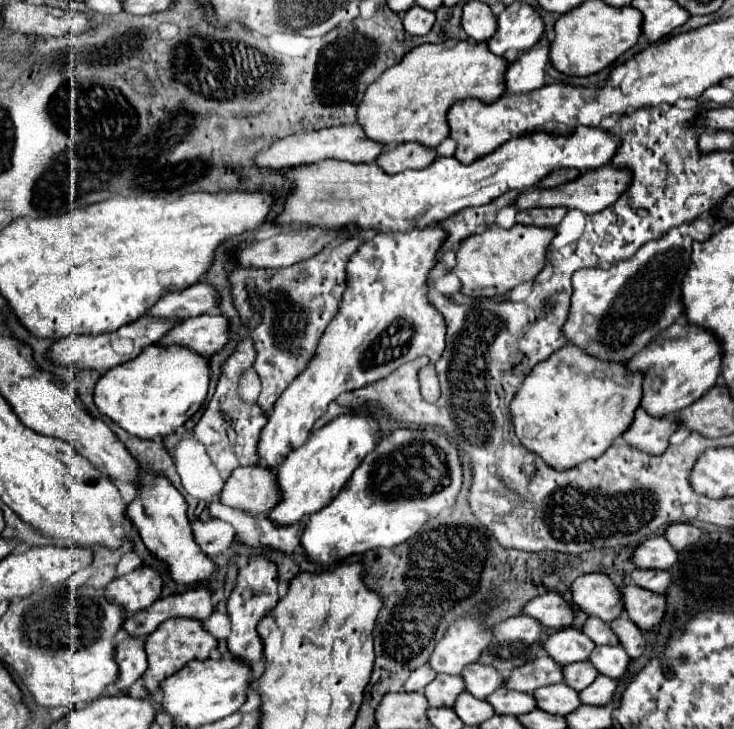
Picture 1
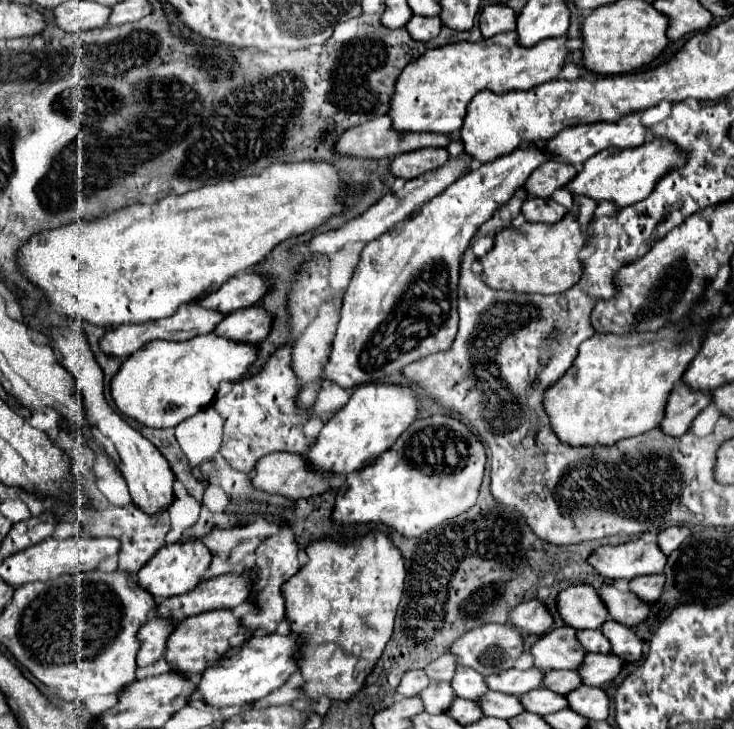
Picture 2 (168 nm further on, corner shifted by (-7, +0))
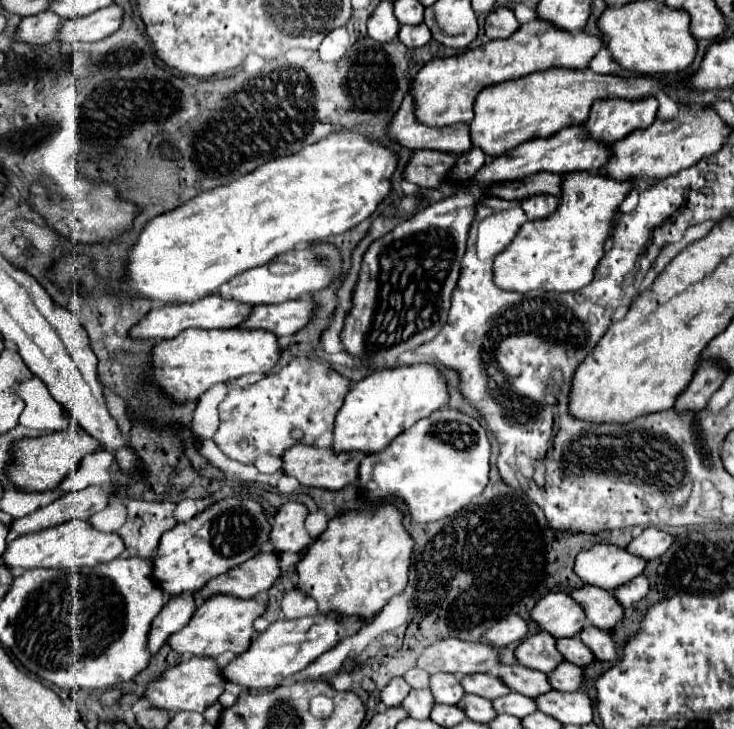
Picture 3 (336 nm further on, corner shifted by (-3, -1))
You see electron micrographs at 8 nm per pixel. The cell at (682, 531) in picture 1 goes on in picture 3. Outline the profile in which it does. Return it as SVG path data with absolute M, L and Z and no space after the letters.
M645 528L639 536L631 540L627 550L645 560L653 560L653 558L663 556L669 550L669 546L673 544L673 540L675 538L669 532L663 532L657 528Z

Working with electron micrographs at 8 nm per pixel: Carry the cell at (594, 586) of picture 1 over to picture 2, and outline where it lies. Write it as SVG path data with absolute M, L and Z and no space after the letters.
M571 585L557 595L557 613L575 631L599 629L607 609L591 585Z

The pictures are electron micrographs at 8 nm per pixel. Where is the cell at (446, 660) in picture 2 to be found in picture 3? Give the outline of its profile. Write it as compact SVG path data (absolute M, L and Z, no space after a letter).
M411 668L407 674L405 674L405 680L413 686L413 688L427 688L429 686L429 678L431 674L421 670L421 668Z

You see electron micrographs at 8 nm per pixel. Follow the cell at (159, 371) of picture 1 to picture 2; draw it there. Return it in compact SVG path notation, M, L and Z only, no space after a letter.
M215 333L197 335L181 343L151 341L123 361L111 381L111 397L123 415L147 427L175 427L185 421L185 417L207 407L221 381L241 379L257 361L257 353L257 343L239 343Z

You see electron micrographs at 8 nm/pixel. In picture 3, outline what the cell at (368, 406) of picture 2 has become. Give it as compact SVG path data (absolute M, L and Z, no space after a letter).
M431 364L399 366L379 370L357 382L345 396L345 402L335 418L333 452L363 452L373 454L383 450L395 436L411 428L417 420L429 416L449 400L441 372Z

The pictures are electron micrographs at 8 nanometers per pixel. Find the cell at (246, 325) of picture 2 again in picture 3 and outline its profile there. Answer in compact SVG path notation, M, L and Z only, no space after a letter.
M287 300L281 304L253 306L249 318L239 324L243 330L269 330L275 336L293 336L301 330L313 310L311 300Z

